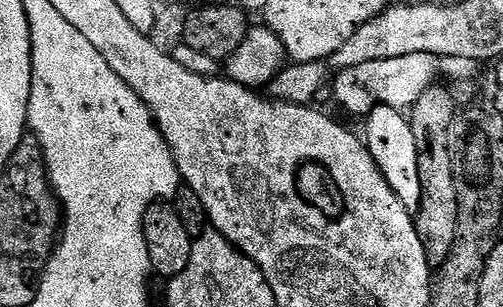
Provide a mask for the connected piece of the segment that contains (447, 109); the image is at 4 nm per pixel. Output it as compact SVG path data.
M434 83L423 91L409 110L408 116L412 135L416 135L416 151L418 152L418 166L420 167L420 207L414 217L414 226L420 235L420 243L424 247L424 255L432 267L443 265L452 251L452 243L456 239L456 227L458 226L458 192L456 191L456 179L452 175L452 155L450 153L450 139L452 123L456 116L454 109L454 97L446 89L441 89L440 84Z

